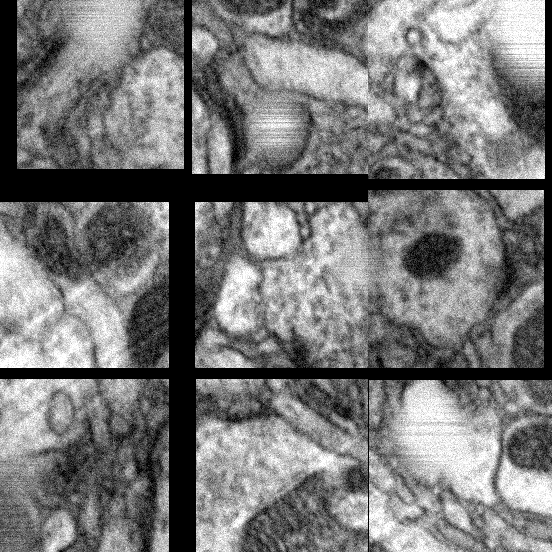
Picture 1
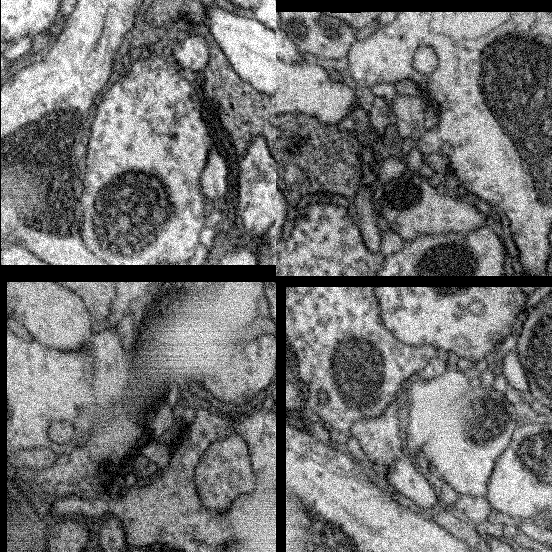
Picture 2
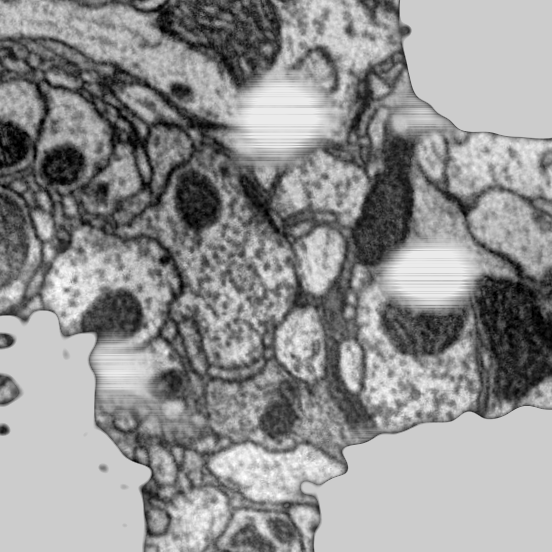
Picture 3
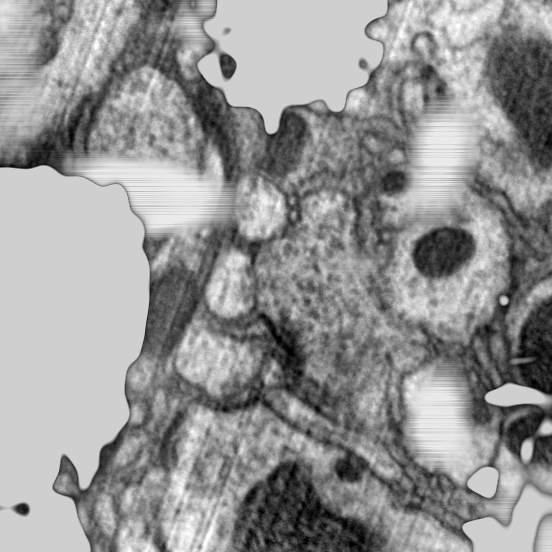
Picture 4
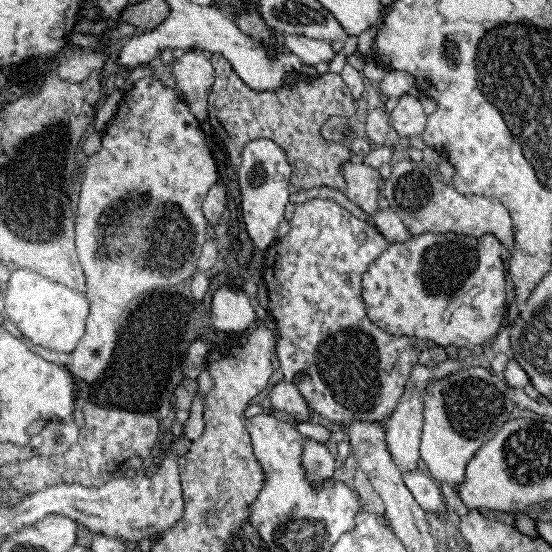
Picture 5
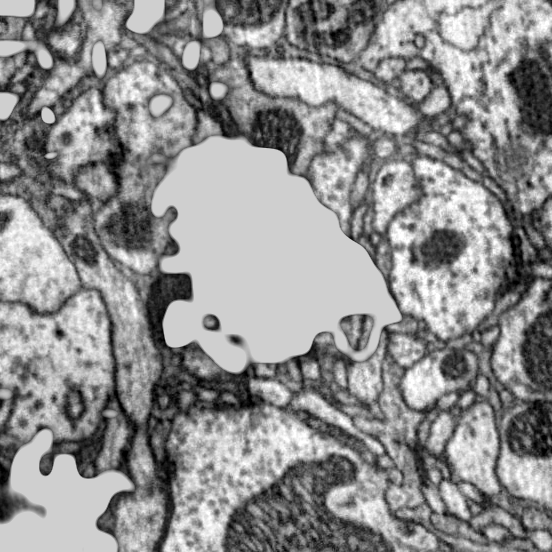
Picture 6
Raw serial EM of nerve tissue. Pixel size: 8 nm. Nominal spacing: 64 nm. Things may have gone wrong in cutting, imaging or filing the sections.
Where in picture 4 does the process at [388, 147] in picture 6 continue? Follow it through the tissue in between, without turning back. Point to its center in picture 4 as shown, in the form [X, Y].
[372, 143]

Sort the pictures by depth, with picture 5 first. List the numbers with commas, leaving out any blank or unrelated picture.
5, 2, 3, 4, 1, 6

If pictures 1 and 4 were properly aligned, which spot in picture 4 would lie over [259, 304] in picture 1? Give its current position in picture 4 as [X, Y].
[248, 286]

